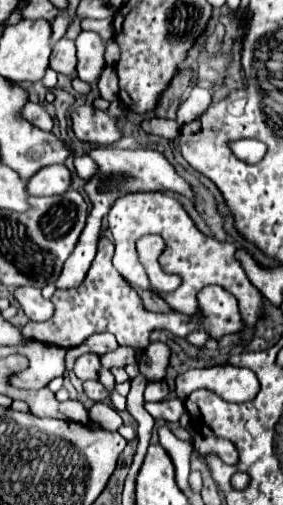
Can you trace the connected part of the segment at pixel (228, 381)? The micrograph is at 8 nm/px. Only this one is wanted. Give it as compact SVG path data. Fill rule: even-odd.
M212 366L204 370L188 370L176 378L178 398L188 398L198 388L210 388L228 402L254 400L260 384L252 370L234 366Z

